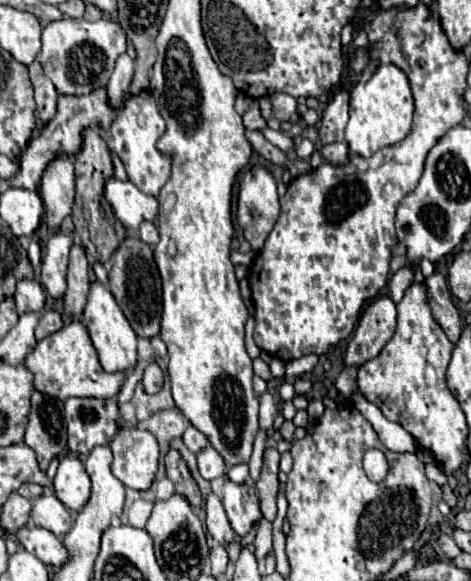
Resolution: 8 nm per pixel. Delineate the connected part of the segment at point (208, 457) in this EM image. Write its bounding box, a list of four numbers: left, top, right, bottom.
[197,445,227,481]

